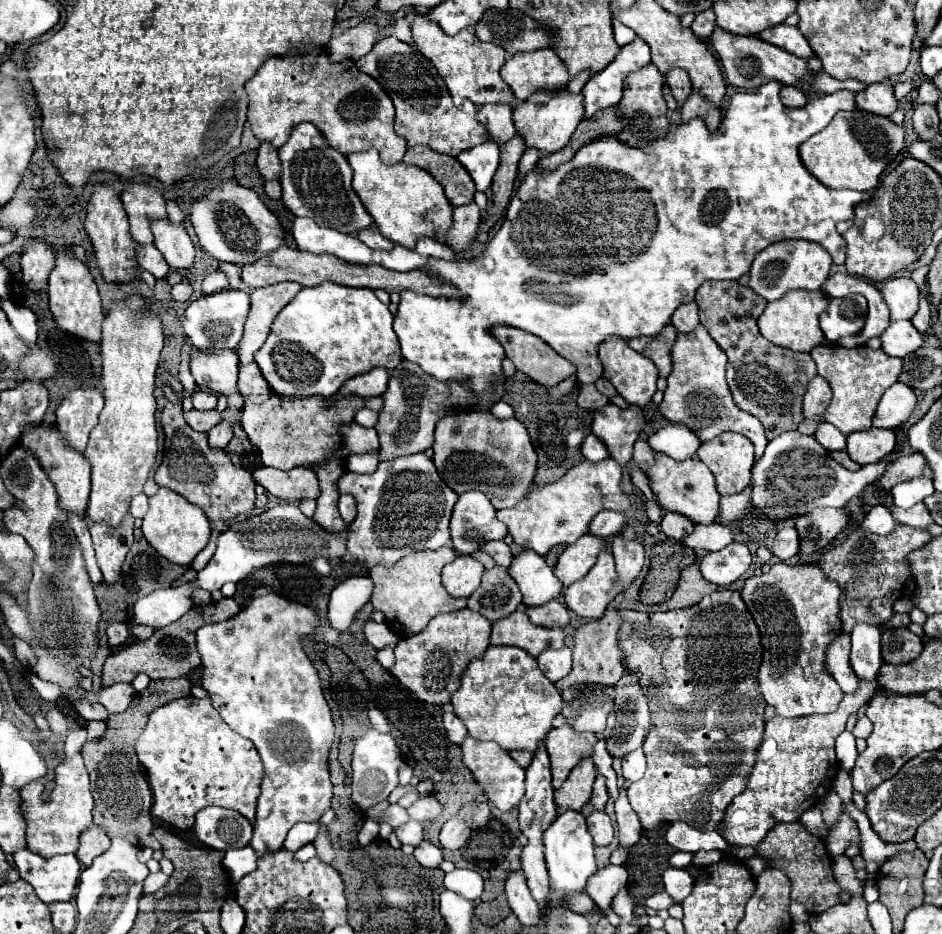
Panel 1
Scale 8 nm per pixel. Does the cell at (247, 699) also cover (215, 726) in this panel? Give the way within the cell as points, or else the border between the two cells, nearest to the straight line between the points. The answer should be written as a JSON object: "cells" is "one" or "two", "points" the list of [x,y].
{"cells":"two","points":[[208,696],[211,698],[215,709],[221,714],[223,721],[233,731],[252,741],[253,745],[257,748],[264,767],[261,792]]}

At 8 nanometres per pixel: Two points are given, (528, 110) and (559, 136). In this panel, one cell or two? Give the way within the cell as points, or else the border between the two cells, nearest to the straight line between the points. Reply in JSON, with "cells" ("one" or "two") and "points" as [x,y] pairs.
{"cells":"one","points":[[536,124],[549,128]]}

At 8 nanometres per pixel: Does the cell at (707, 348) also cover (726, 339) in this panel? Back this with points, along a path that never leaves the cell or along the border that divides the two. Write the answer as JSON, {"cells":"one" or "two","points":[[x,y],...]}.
{"cells":"two","points":[[700,324],[707,329],[715,343],[727,355],[726,380],[734,402],[739,409],[753,415]]}

